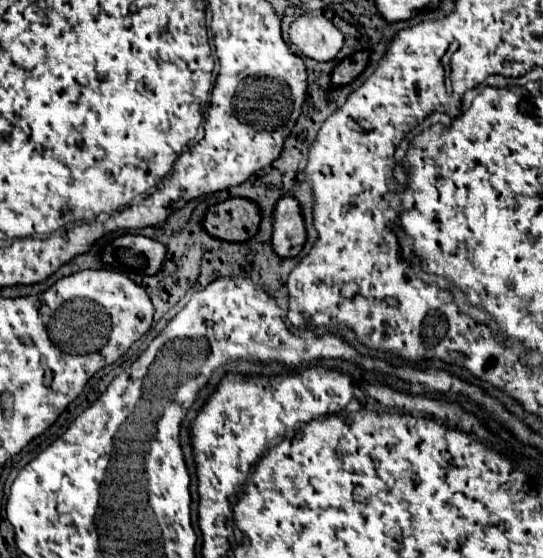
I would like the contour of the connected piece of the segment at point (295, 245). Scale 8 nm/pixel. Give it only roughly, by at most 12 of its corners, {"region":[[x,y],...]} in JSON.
{"region":[[278,200],[274,210],[274,252],[298,256],[306,242],[300,202]]}

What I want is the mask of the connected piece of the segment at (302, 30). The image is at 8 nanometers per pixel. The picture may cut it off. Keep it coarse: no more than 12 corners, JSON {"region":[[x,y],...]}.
{"region":[[324,16],[294,20],[290,40],[300,54],[334,60],[344,34]]}

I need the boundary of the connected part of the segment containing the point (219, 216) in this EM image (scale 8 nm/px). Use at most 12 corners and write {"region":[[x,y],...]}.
{"region":[[230,198],[206,212],[208,234],[246,242],[260,228],[260,208]]}

